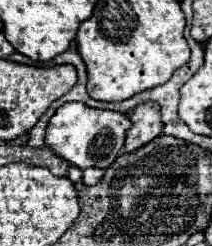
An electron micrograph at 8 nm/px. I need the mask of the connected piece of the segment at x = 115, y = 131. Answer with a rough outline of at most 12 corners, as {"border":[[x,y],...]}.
{"border":[[65,102],[45,146],[71,166],[109,168],[131,120]]}

